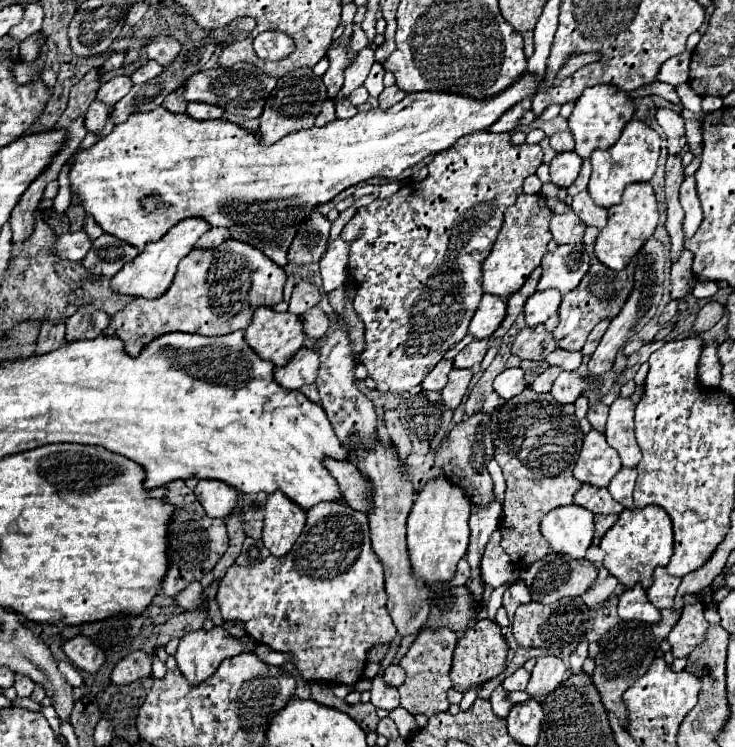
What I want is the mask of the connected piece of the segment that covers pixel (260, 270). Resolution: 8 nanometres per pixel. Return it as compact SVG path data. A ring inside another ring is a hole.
M226 240L220 248L192 250L178 266L172 288L160 300L134 298L124 312L110 320L110 328L124 340L130 356L140 356L144 344L170 332L222 336L248 328L258 306L282 302L286 272L260 250L238 240Z

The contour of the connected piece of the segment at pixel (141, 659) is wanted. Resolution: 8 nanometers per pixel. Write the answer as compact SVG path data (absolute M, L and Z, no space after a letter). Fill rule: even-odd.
M136 650L116 664L116 668L112 670L112 684L118 686L132 684L150 674L152 674L152 658L142 650Z

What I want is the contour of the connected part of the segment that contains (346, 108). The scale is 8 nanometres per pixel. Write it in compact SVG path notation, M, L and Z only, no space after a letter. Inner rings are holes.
M347 99L336 105L336 117L338 119L348 119L357 113L357 108Z

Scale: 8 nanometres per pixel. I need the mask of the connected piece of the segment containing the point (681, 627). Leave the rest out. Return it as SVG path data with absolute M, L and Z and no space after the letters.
M686 594L684 602L682 616L668 636L674 658L688 656L700 644L700 640L704 640L704 632L710 626L704 620L704 604L694 594Z

